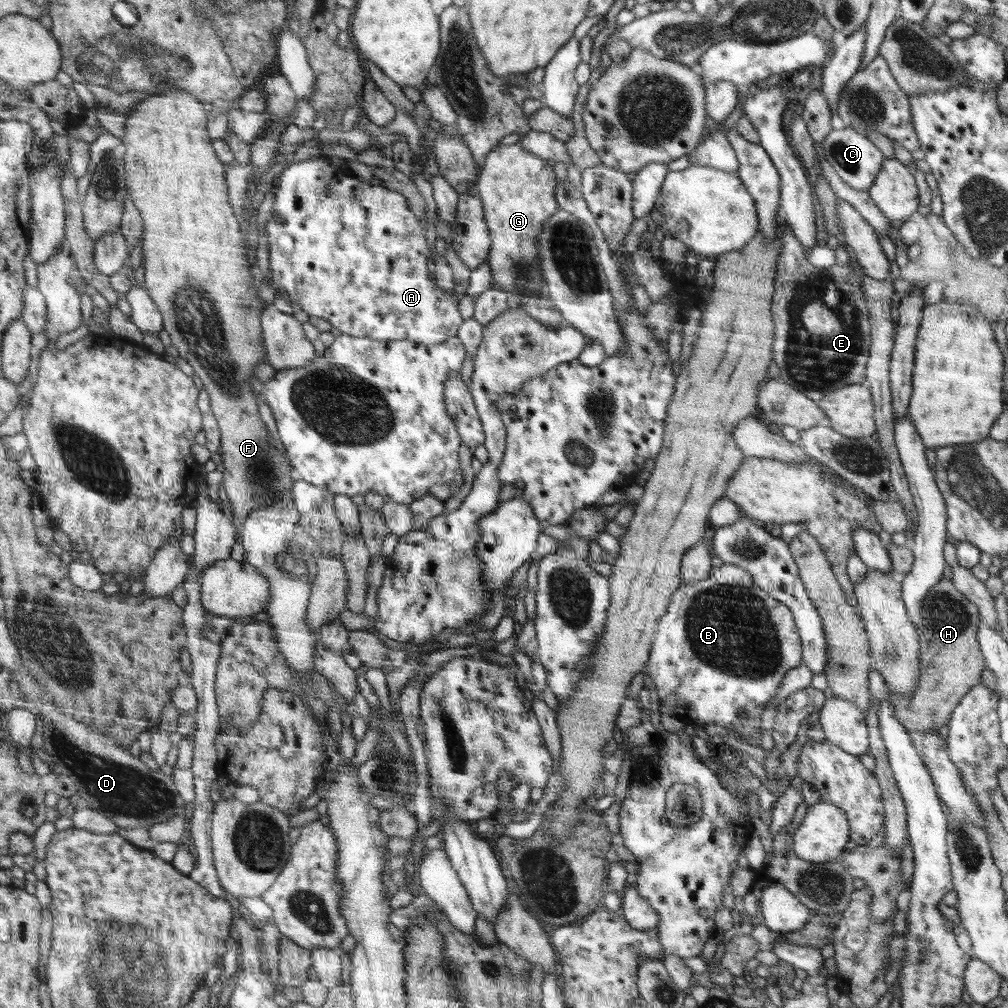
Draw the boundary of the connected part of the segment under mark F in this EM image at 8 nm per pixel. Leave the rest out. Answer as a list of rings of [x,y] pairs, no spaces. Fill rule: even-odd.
[[[176,88],[164,95],[148,98],[147,102],[144,102],[138,109],[135,109],[135,114],[127,116],[127,118],[126,134],[123,139],[123,144],[128,149],[125,161],[126,182],[129,194],[134,198],[135,204],[142,212],[143,220],[145,221],[145,239],[143,240],[145,284],[152,298],[155,299],[160,310],[163,311],[166,322],[165,330],[172,336],[172,343],[179,349],[181,356],[194,366],[197,375],[203,381],[205,389],[210,393],[214,412],[223,431],[224,466],[226,467],[224,474],[226,475],[228,496],[232,498],[232,504],[234,504],[234,515],[239,517],[241,522],[244,522],[248,514],[251,514],[254,510],[270,506],[272,502],[278,502],[278,496],[290,494],[295,481],[290,475],[292,467],[289,460],[270,442],[269,431],[266,429],[262,419],[260,419],[260,413],[258,412],[258,399],[256,399],[254,391],[250,389],[250,380],[255,378],[255,367],[262,364],[266,360],[266,356],[264,356],[264,352],[260,348],[260,344],[262,344],[260,338],[262,338],[263,329],[260,328],[260,316],[242,316],[242,310],[246,306],[258,304],[258,294],[256,294],[254,278],[250,274],[250,266],[248,266],[248,258],[246,258],[244,232],[240,230],[241,223],[236,217],[235,208],[231,204],[229,182],[227,181],[227,170],[230,165],[220,160],[215,150],[215,141],[212,141],[210,134],[208,134],[208,128],[206,128],[208,126],[208,114],[206,114],[204,103],[187,91],[178,91]]]

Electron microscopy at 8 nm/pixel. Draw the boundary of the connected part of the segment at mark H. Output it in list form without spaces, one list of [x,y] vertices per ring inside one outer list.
[[[945,577],[931,590],[925,602],[923,614],[926,629],[920,633],[922,676],[919,688],[910,699],[890,695],[896,718],[907,728],[908,734],[918,730],[923,732],[922,736],[932,727],[939,730],[951,720],[959,702],[973,687],[981,684],[980,676],[987,665],[978,641],[981,618],[979,608]]]

